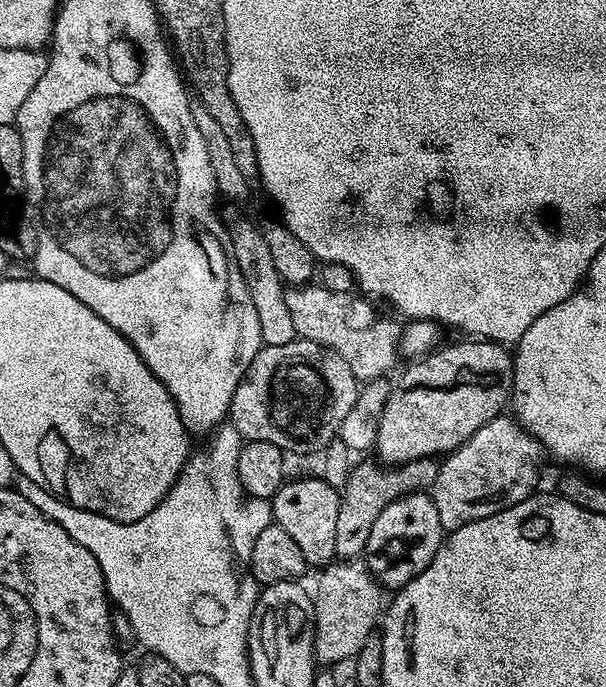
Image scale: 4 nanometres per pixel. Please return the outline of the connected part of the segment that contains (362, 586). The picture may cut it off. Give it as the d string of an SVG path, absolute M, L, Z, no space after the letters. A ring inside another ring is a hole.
M344 558L339 562L333 562L323 569L324 572L316 580L316 592L314 588L314 603L316 605L316 641L314 650L316 659L321 665L331 666L339 660L351 660L362 650L362 642L370 638L377 631L378 621L382 616L382 604L380 608L381 585L368 570L368 565L360 558Z

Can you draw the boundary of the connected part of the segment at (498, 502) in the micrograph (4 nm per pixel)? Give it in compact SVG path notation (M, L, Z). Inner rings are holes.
M501 414L486 422L461 448L443 457L438 478L430 489L442 526L445 530L461 528L533 495L540 480L540 459L545 456L538 441L511 415Z

